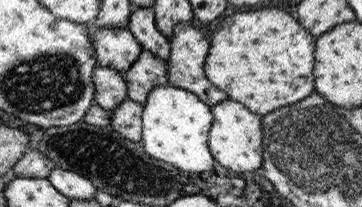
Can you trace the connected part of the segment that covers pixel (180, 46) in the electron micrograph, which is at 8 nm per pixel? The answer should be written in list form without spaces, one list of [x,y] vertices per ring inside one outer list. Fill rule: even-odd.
[[[181,22],[174,25],[168,41],[169,57],[165,62],[168,84],[180,88],[180,90],[190,92],[209,108],[214,106],[214,104],[220,104],[222,100],[226,100],[227,97],[224,92],[221,92],[214,84],[210,84],[203,72],[203,60],[205,59],[209,43],[204,40],[202,32],[198,31],[192,23]]]

